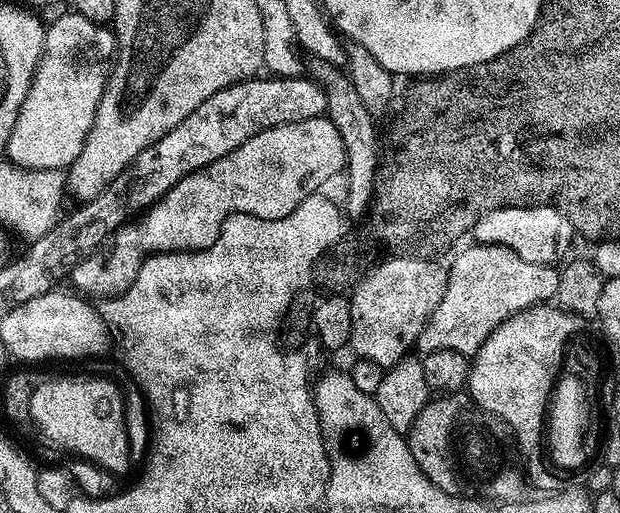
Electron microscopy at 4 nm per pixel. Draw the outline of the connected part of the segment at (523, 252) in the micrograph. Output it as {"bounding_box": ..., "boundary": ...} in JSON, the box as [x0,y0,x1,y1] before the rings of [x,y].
{"bounding_box":[473,207,577,265],"boundary":[[[502,207],[496,211],[490,211],[488,215],[477,221],[473,238],[475,238],[476,244],[497,243],[500,246],[508,247],[521,257],[525,257],[525,261],[530,263],[555,265],[564,258],[562,255],[570,249],[571,242],[577,239],[577,232],[574,225],[569,221],[569,217],[562,215],[555,207]]]}

